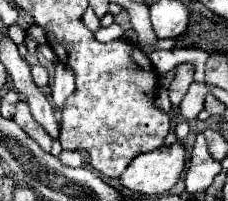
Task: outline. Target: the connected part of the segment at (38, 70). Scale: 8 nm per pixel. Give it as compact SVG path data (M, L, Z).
M34 65L34 67L32 67L32 77L34 77L34 83L36 83L38 87L46 87L46 85L48 85L48 79L50 79L48 69L42 67L42 65Z

